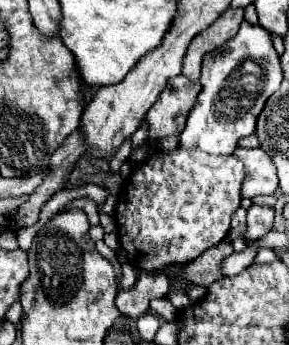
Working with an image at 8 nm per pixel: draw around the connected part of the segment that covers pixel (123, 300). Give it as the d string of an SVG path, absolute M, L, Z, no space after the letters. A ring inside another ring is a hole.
M141 272L133 290L117 294L117 308L131 318L139 318L149 308L149 302L163 298L169 292L169 278L163 272Z

